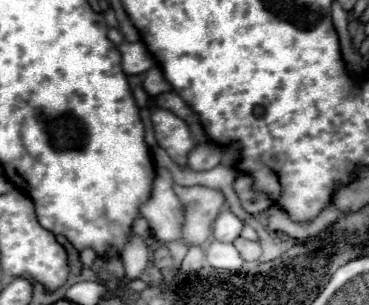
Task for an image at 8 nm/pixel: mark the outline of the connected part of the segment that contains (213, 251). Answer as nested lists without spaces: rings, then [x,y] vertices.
[[[214,240],[206,248],[206,260],[210,266],[224,268],[224,270],[240,270],[244,266],[244,260],[238,254],[238,250],[234,248],[234,244],[218,242],[218,240]]]

